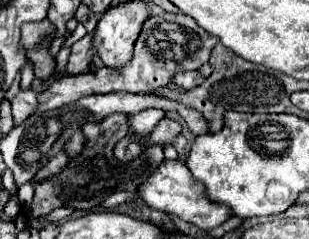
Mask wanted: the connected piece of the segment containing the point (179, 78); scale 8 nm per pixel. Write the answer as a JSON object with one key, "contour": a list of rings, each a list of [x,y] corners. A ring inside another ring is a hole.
{"contour":[[[186,71],[186,73],[176,75],[174,85],[180,87],[180,89],[192,89],[192,87],[204,83],[204,79],[206,79],[206,77],[204,77],[200,71]]]}

